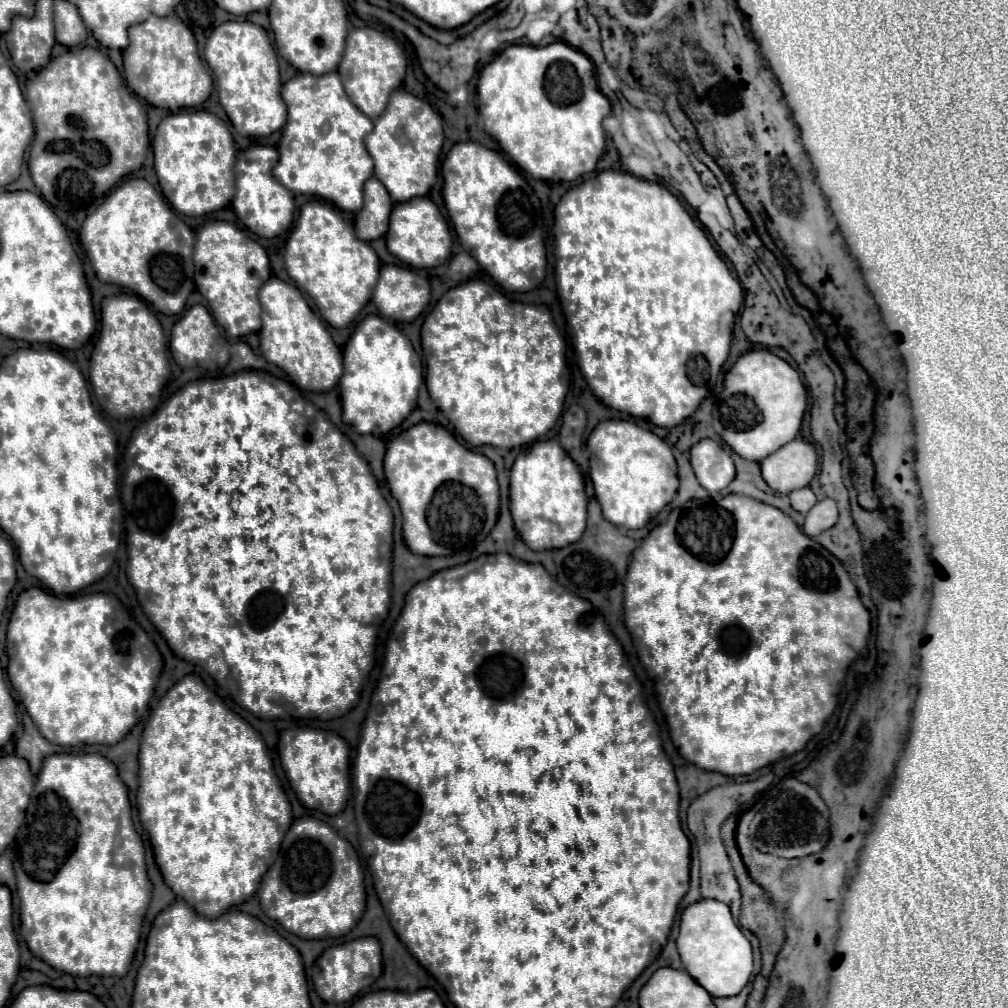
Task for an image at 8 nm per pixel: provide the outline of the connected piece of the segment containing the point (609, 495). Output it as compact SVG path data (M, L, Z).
M604 420L592 430L586 446L590 450L590 478L594 484L594 492L608 522L630 530L642 528L652 514L662 510L674 498L678 490L676 460L672 456L670 446L650 430L644 430L630 420Z

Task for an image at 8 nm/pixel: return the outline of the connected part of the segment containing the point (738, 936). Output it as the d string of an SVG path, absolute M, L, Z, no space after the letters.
M698 900L684 908L676 944L684 970L710 996L736 996L752 976L752 946L734 924L730 908L718 900Z

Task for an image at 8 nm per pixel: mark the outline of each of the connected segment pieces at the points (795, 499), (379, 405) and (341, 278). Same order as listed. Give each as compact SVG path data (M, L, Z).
M800 488L800 490L792 490L790 494L790 504L794 510L806 514L814 504L816 504L816 496L812 494L810 488Z
M380 316L364 318L350 340L344 346L344 376L340 378L340 400L342 400L342 420L354 428L358 434L384 436L396 428L416 406L418 386L422 382L422 360L412 348L410 340L388 320Z
M308 202L302 206L300 216L290 232L290 238L286 242L286 254L284 254L284 264L288 270L288 276L292 282L312 298L316 304L318 312L322 318L334 326L334 328L346 328L356 314L366 306L372 294L372 286L376 286L376 274L380 268L380 260L376 252L370 248L368 242L362 242L356 238L354 228L342 218L342 214L328 202Z

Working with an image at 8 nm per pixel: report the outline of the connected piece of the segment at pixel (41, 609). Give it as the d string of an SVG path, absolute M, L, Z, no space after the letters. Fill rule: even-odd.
M34 586L28 588L24 592L20 592L10 622L8 622L8 634L6 634L6 652L8 652L8 676L12 686L16 688L26 712L30 714L30 718L34 720L36 728L40 730L40 734L52 742L52 744L60 744L60 746L76 746L76 744L116 744L120 742L142 718L142 714L148 710L148 702L150 696L154 692L154 684L160 672L160 654L156 650L156 646L152 644L152 640L148 638L148 634L140 628L140 624L136 620L132 620L128 616L128 612L124 610L124 606L108 594L84 594L84 596L56 596L56 594L48 594L42 588Z

